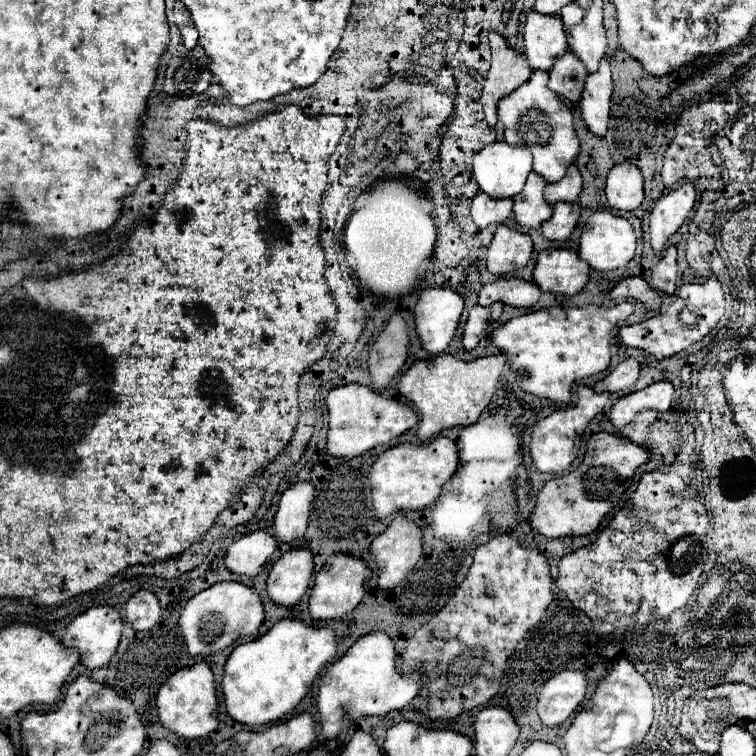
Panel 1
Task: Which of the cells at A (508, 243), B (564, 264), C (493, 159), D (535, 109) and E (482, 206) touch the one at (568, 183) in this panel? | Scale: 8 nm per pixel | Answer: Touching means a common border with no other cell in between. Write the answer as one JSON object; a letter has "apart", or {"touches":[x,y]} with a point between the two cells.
{"A":"apart","B":"apart","C":"apart","D":{"touches":[563,175]},"E":"apart"}

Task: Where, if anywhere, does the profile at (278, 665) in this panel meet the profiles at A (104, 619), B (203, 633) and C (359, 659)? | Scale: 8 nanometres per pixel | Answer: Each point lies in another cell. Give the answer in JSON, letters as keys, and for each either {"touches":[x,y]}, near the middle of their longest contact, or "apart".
{"A":"apart","B":{"touches":[246,639]},"C":{"touches":[328,664]}}

